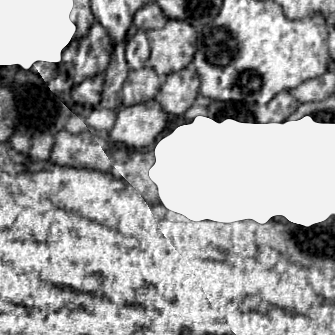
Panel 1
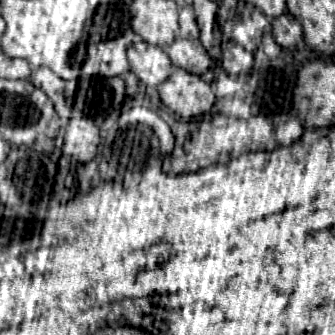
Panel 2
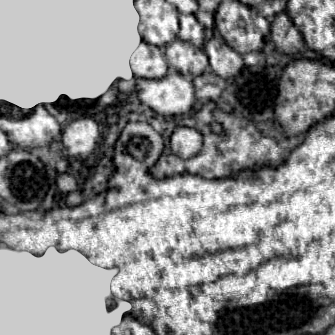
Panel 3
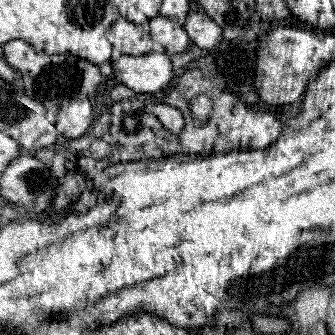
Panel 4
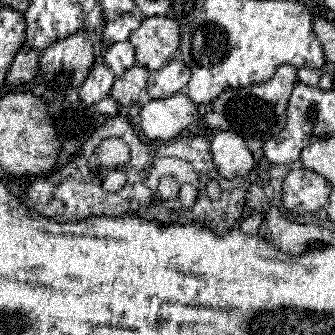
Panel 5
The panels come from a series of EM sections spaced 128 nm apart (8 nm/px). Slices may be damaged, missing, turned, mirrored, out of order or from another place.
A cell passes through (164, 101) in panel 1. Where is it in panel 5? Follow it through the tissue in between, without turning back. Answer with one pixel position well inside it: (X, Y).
(169, 80)

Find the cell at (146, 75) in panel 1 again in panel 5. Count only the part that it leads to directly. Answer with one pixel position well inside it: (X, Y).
(124, 90)

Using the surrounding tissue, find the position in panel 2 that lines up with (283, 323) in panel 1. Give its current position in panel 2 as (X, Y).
(64, 302)

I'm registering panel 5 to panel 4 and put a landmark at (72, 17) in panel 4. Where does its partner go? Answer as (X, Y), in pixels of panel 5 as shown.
(220, 54)

